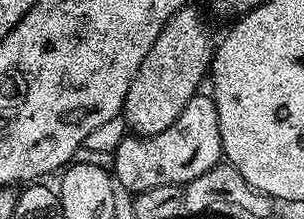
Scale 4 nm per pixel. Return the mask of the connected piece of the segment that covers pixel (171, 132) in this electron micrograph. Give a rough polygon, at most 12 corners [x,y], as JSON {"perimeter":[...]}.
{"perimeter":[[194,94],[150,136],[124,136],[113,177],[132,195],[183,186],[224,157],[215,99]]}

